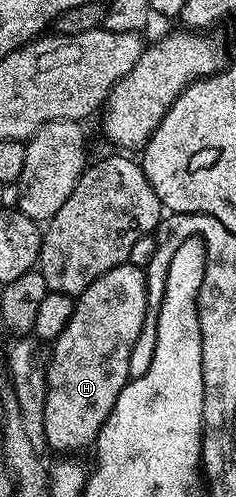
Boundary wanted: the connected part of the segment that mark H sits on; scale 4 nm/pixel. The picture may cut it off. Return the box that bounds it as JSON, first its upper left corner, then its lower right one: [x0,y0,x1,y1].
[43,262,150,453]

